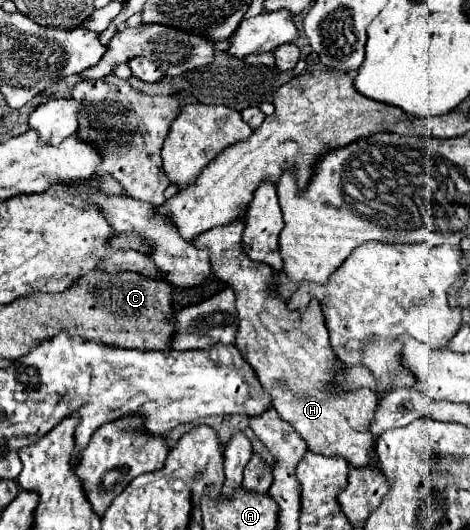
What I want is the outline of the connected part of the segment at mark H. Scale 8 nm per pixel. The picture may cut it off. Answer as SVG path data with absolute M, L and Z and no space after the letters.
M237 220L203 232L193 240L195 248L209 250L211 268L217 278L235 290L239 352L253 366L263 390L269 390L277 414L295 428L311 452L341 456L357 468L369 464L369 450L375 444L375 438L369 434L369 422L377 410L375 392L371 388L345 390L337 384L341 362L337 362L337 356L331 350L329 332L317 300L303 310L291 312L277 290L269 288L273 268L245 258L241 250L243 228L245 222Z

